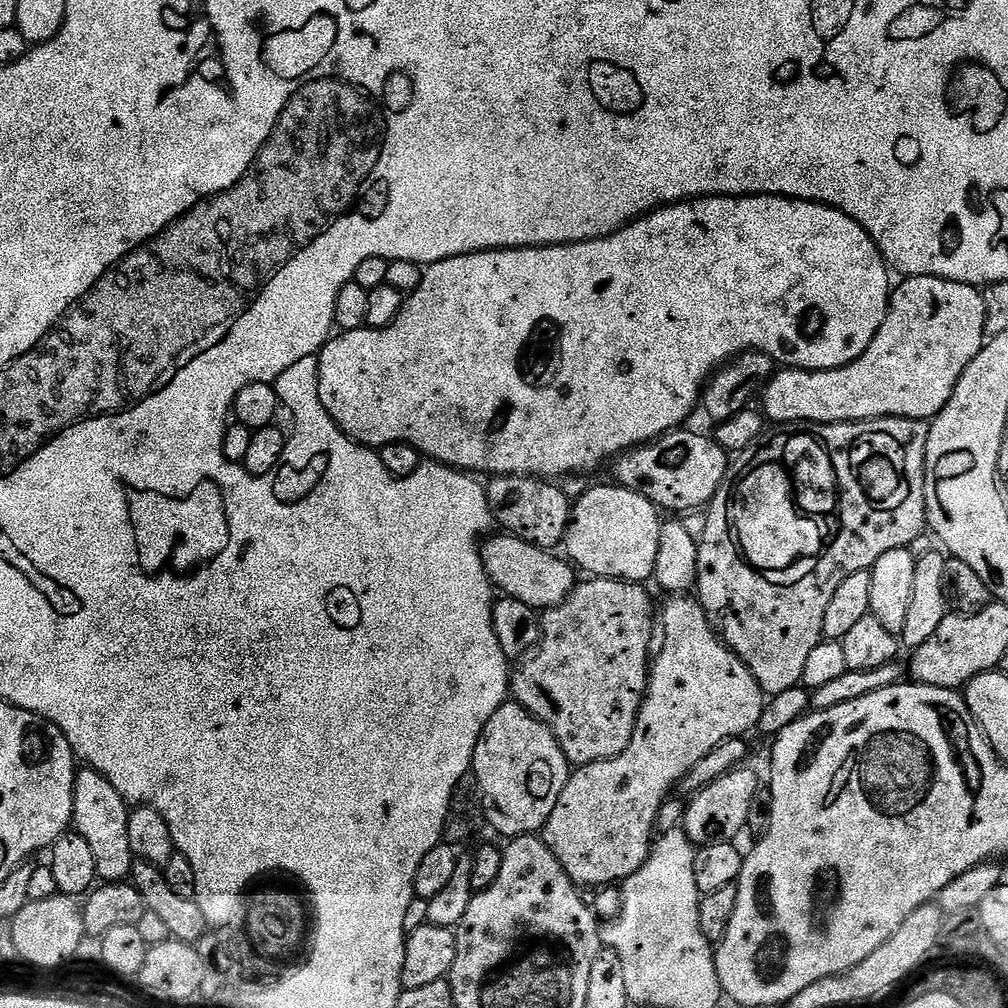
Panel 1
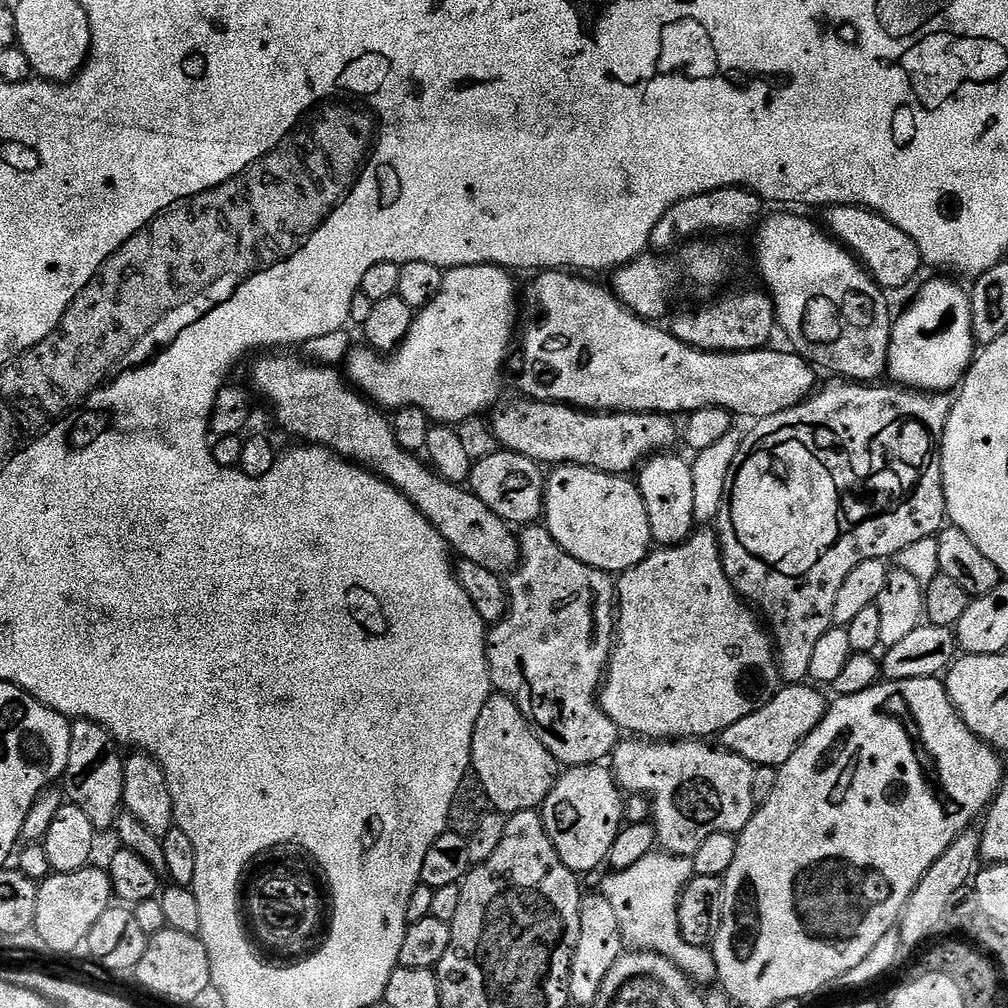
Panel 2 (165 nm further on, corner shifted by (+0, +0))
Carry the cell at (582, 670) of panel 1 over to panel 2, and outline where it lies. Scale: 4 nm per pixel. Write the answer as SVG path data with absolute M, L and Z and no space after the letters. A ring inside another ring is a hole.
M544 526L525 527L523 529L523 531L521 531L519 533L518 539L520 541L520 562L519 562L519 564L516 565L514 571L511 573L511 575L509 575L507 577L507 580L506 580L506 587L508 590L508 613L506 613L502 617L502 619L500 619L499 624L495 625L495 627L493 627L491 629L491 631L489 631L487 633L487 637L488 637L488 669L490 670L490 678L492 679L493 689L495 689L495 691L497 693L499 693L499 695L501 695L501 696L509 696L509 698L511 698L511 700L514 701L514 703L516 703L516 705L518 706L518 710L522 710L522 714L524 715L524 717L526 717L527 720L530 721L530 723L532 724L533 730L535 730L536 733L538 734L538 738L542 742L542 746L546 746L546 750L550 750L550 754L554 754L554 758L556 759L557 765L567 766L568 768L581 768L582 766L586 766L587 764L600 764L601 762L607 761L609 759L609 757L611 757L612 752L616 748L617 743L621 739L621 736L622 736L621 729L618 727L617 724L614 723L614 721L612 719L610 719L608 717L608 715L606 713L604 713L604 711L602 710L602 706L600 705L600 703L597 702L598 697L600 695L600 689L604 683L604 677L608 671L608 659L611 658L611 656L612 656L612 649L614 647L614 637L616 634L616 625L618 623L618 612L617 612L617 609L614 607L614 576L613 576L613 573L603 572L602 570L598 570L594 566L586 566L582 562L578 562L578 558L574 558L570 554L566 554L566 550L562 550L561 548L559 548L558 545L556 545L556 539L554 539L554 537L552 537L552 535L550 533L548 533L547 527L544 527ZM560 595L564 595L564 600L566 603L568 603L568 609L566 609L564 612L565 618L568 619L568 621L566 621L565 624L560 624L564 620L563 614L560 612L556 612L556 596L560 596ZM540 632L544 636L552 636L555 634L555 632L557 632L557 634L560 636L565 635L560 640L560 644L561 644L560 652L552 653L551 650L548 649L546 645L540 644ZM580 704L592 704L592 712L584 712L584 708Z

